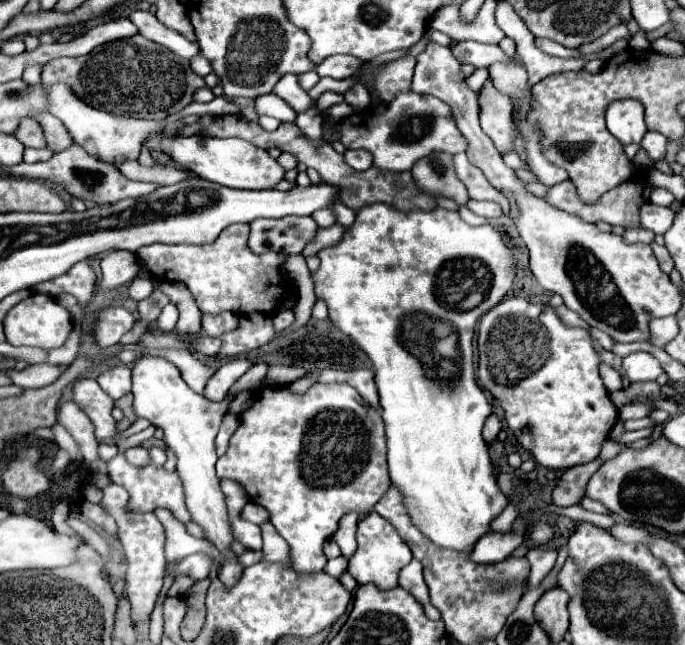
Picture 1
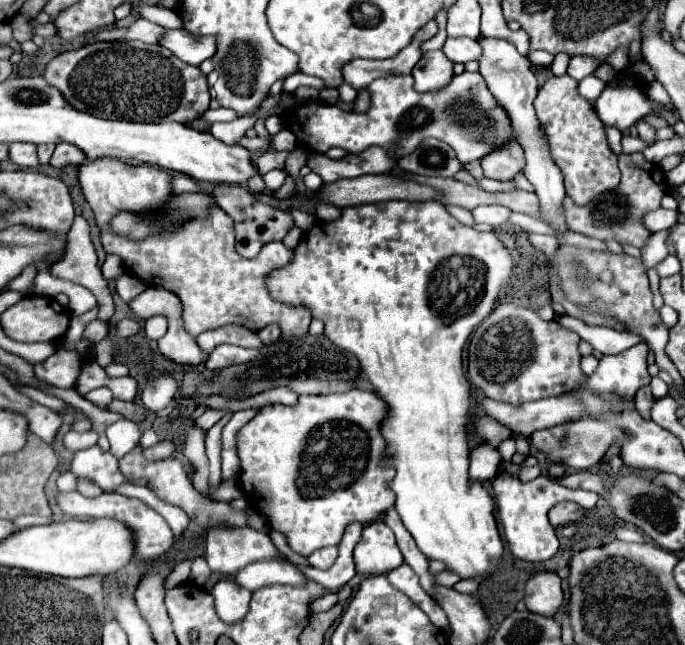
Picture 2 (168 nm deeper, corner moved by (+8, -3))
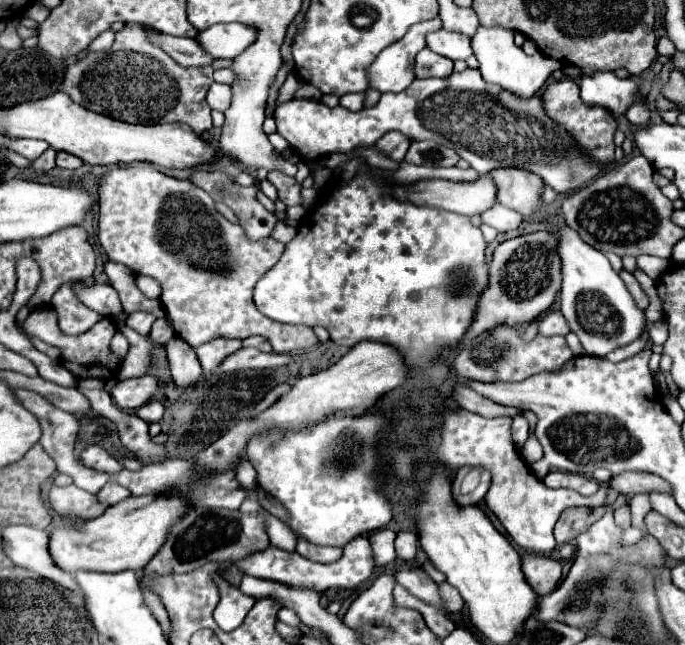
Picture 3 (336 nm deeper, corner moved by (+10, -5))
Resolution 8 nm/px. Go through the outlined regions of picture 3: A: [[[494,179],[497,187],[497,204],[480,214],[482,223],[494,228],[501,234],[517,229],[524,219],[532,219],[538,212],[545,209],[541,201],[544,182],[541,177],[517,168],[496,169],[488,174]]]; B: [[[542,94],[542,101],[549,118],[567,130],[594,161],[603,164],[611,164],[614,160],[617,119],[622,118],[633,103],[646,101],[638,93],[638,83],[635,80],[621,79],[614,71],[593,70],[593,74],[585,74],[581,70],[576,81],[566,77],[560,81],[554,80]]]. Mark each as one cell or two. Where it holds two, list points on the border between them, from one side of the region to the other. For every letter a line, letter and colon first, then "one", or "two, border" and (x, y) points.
A: two, border (497, 202), (516, 210), (524, 218)
B: two, border (576, 81), (579, 96), (584, 102), (594, 105), (599, 104), (616, 119)

